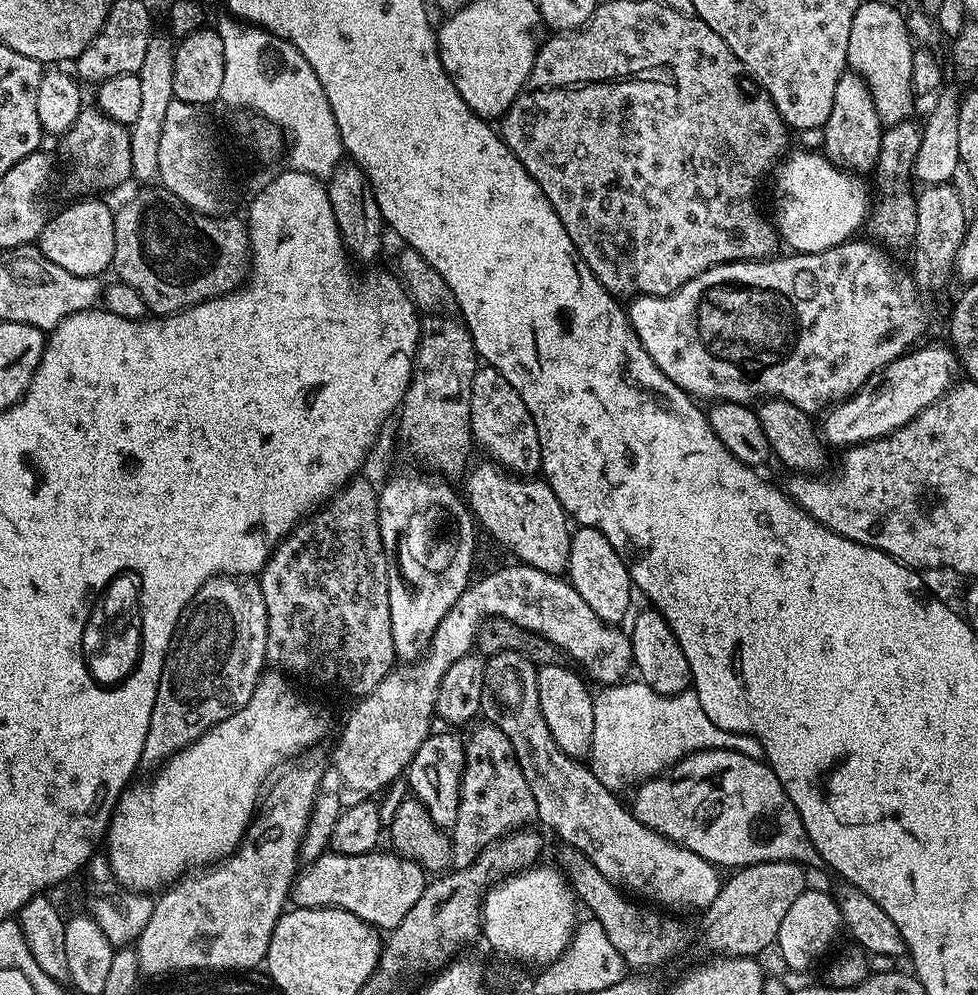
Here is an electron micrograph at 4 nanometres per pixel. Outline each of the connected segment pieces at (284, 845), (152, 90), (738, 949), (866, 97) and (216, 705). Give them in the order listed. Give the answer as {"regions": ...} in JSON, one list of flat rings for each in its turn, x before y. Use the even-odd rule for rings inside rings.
{"regions":[[[312,754,305,755,303,759,296,763,288,766,293,766,293,768,285,767,283,771,281,771,279,775,277,775,275,779,271,781,271,784,273,783,272,789,270,789,271,784,267,789,267,792,269,791,268,801,266,801,265,804,263,801,262,811,255,817,255,819,253,819,252,823,248,825,248,831,244,833,244,838,241,840,239,848,237,848,231,856,226,856,224,859,217,860,207,866,201,867,199,870,189,871,187,874,181,876,180,879,177,880,175,884,171,885,171,887,169,887,167,890,159,893,159,895,161,894,160,900,158,896,158,899,155,901,155,903,153,903,152,913,150,914,150,922,146,922,146,926,142,930,142,934,135,937,134,940,134,947,136,949,136,953,138,954,140,970,145,977,164,976,167,974,167,972,184,972,187,970,187,968,213,968,213,970,216,972,228,972,231,970,231,968,256,968,259,966,259,964,261,967,261,965,267,961,268,947,270,946,270,938,274,934,274,926,278,921,280,921,281,916,284,915,286,905,290,900,292,882,296,878,298,861,300,860,300,843,306,834,308,819,310,818,312,807,316,801,316,789,320,787,320,779,324,773,324,764,321,763,321,761,316,761,315,758,312,757]],[[156,34,146,46,146,54,142,58,142,66,138,73,138,87,142,90,142,103,138,109,138,118,130,125,130,158,132,159,132,176,135,179,152,182,158,177,158,138,162,138,162,118,166,118,166,110,174,99,172,82,174,44,167,35]],[[775,860,761,864,747,864,733,871,732,876,721,883,718,898,703,909,704,944,712,954,725,956,759,957,768,947,776,944,776,936,782,918,789,913,790,906,806,889,805,865,795,860]],[[846,70,838,80,837,89,834,90,834,103,831,106,830,117,824,123,822,135,822,150,832,163,848,171,858,174,871,171,877,162,878,151,881,149,881,134,884,125,878,118,870,90,859,75]],[[213,576,196,591,172,636,140,768,159,768,215,724,242,710,265,671,267,655,268,619,259,583,252,578]]]}

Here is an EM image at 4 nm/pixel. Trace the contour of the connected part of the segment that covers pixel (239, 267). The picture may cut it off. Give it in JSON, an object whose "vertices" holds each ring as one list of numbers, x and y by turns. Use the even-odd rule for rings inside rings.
{"vertices":[[144,186,114,212,114,258,112,268,115,279,126,286,134,286,146,302,149,313,171,316,184,308,193,308,203,300,225,296,244,283,250,271,248,230,243,223,227,220,224,214,205,214,186,206,163,186]]}

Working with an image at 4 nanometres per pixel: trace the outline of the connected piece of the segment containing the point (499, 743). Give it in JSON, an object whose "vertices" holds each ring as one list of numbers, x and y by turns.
{"vertices":[[480,722,475,725,472,737,464,745,464,773,460,779,460,805,456,821,450,829,452,838,453,869,465,868,478,858,478,854,490,842,502,838,508,832,531,825,536,820,536,803,526,782,526,774,516,761,510,738,493,724]]}

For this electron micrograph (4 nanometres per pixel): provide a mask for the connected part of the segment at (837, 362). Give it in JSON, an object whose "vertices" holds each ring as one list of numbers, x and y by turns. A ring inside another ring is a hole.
{"vertices":[[853,238,821,252,801,252,788,256,780,254,766,260,735,260,729,264,716,264,668,296,635,297,626,308,628,321,632,323,632,329,638,334,646,354,654,358,658,370,662,370,670,382,674,382,693,398,706,400,704,402,729,400,732,403,751,405,754,402,752,400,759,401,768,397,790,402,798,406,798,410,809,414,823,413,829,406,839,404,847,396,853,396,876,372,909,351,924,332,924,304,920,301,922,292,916,287,911,271,907,267,899,268,883,247,867,239,860,239]]}

